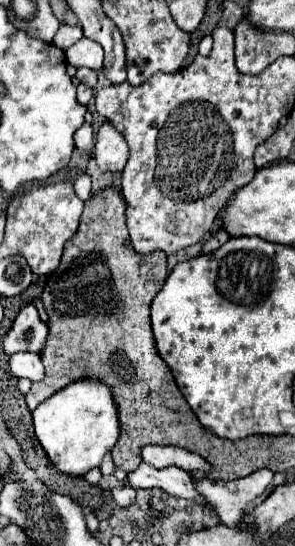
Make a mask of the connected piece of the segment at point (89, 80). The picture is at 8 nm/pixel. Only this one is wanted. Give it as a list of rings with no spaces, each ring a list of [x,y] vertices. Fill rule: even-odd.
[[[77,69],[77,79],[91,89],[95,89],[97,85],[97,73],[93,69]]]

